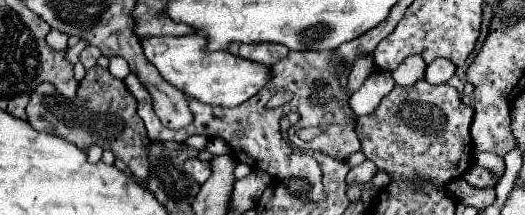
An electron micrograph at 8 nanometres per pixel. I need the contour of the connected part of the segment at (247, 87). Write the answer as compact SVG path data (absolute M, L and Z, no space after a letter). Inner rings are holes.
M191 33L185 37L149 37L141 39L147 59L157 67L165 81L175 85L185 95L221 107L237 107L251 99L267 83L269 67L255 65L255 61L243 61L227 51L223 53L203 53L203 37ZM217 101L217 103L213 103Z

